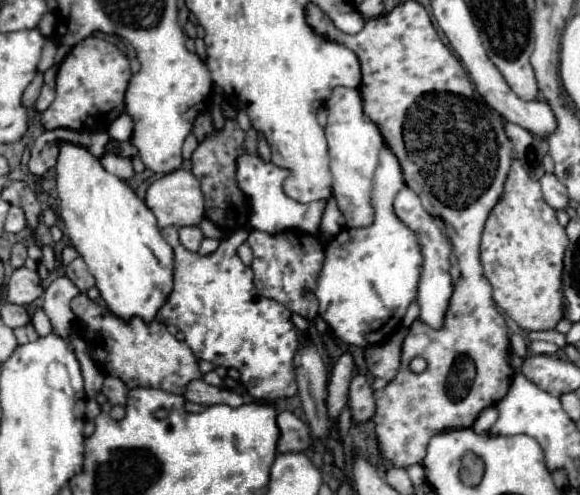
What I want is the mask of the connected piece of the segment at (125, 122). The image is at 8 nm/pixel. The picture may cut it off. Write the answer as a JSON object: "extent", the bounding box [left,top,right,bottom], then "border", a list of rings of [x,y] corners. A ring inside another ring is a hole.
{"extent":[109,113,133,141],"border":[[[125,113],[119,115],[119,117],[111,123],[111,127],[109,127],[109,135],[111,135],[113,139],[117,139],[117,141],[129,139],[131,133],[133,133],[133,121],[131,121],[131,117],[125,115]]]}

